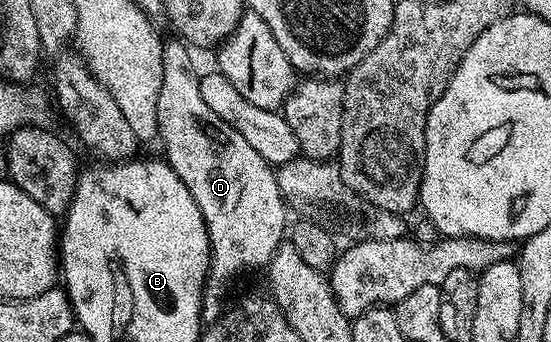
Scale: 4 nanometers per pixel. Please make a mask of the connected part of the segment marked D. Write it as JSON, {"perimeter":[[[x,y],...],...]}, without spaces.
{"perimeter":[[[182,40],[167,41],[163,47],[163,66],[161,67],[161,91],[157,91],[157,137],[163,140],[165,160],[173,172],[189,187],[189,195],[201,207],[201,215],[207,224],[207,234],[211,244],[211,272],[207,275],[207,284],[203,286],[202,320],[210,323],[218,321],[224,312],[223,296],[226,285],[238,273],[246,269],[259,269],[271,264],[271,256],[279,245],[284,244],[285,230],[289,225],[289,205],[278,189],[275,169],[267,164],[244,137],[237,135],[229,123],[217,119],[213,111],[201,99],[199,86],[200,70],[195,70],[195,61],[191,58],[192,50]]]}

